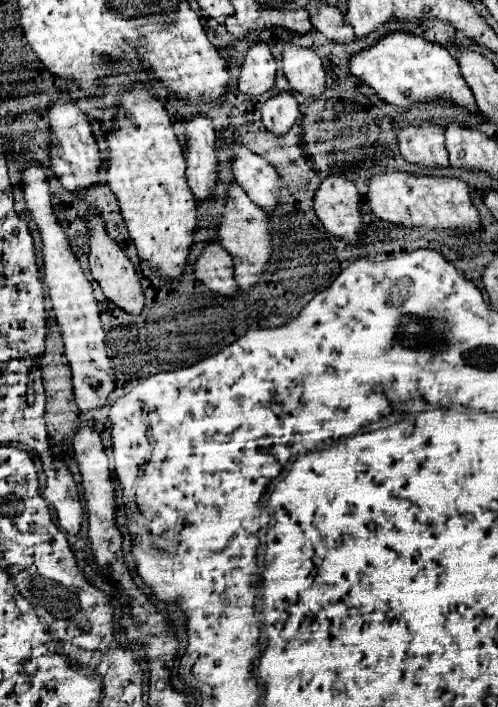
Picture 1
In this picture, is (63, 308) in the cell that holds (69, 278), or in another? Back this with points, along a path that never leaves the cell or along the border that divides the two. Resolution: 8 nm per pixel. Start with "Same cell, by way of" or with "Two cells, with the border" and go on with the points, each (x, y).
Same cell, by way of (72, 293)

